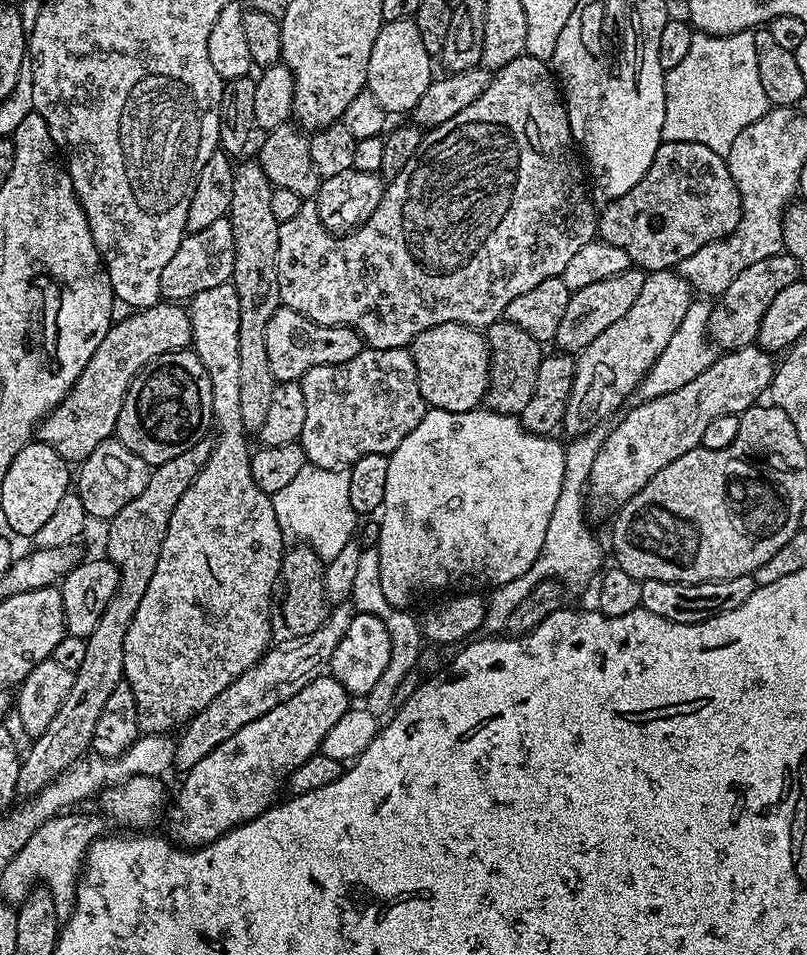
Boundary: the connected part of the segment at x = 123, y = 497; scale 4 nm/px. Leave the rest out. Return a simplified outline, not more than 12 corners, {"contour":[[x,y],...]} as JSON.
{"contour":[[121,440],[79,461],[74,491],[93,521],[134,502],[152,468]]}

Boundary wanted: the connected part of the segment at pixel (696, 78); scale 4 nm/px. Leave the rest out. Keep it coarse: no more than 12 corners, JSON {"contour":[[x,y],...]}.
{"contour":[[754,31],[693,35],[662,141],[727,157],[770,107]]}

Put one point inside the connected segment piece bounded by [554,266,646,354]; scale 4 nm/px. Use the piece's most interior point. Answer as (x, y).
(594, 308)

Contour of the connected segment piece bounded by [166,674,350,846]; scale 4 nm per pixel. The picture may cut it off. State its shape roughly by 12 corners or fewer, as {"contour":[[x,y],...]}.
{"contour":[[322,674],[198,766],[167,835],[203,846],[277,803],[349,707]]}

